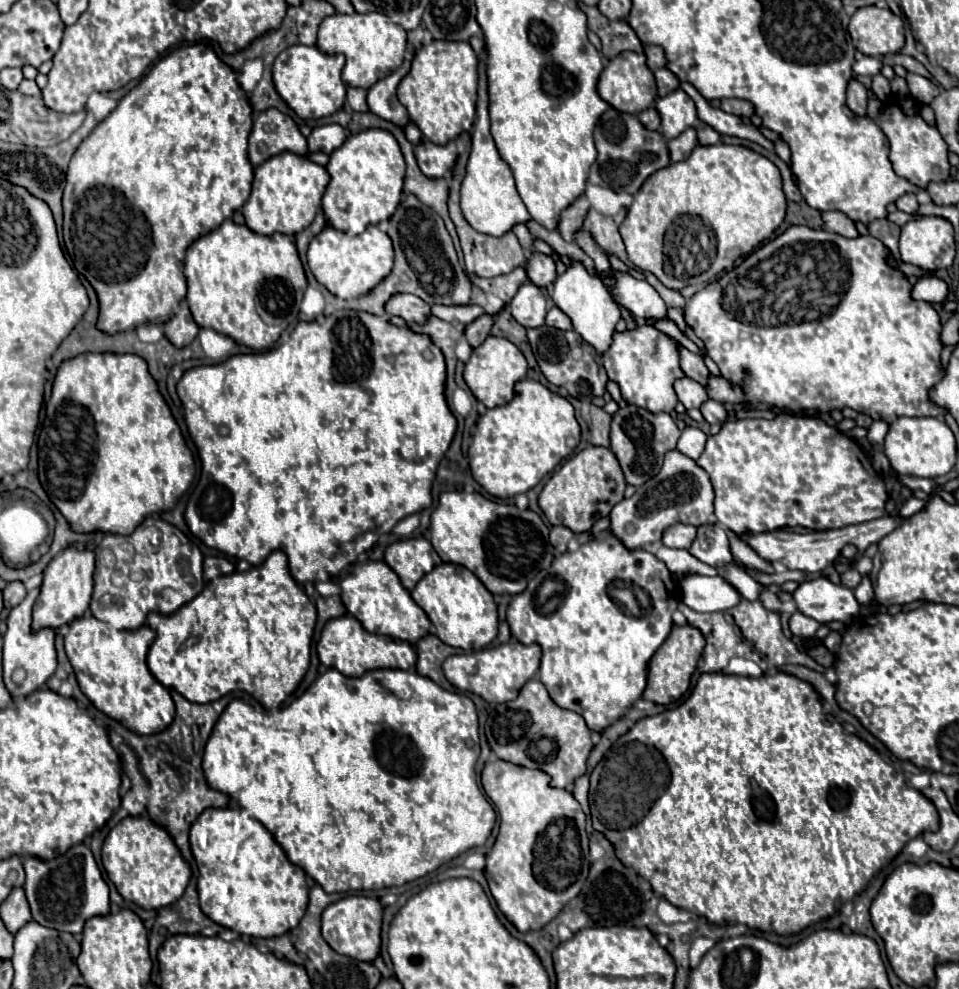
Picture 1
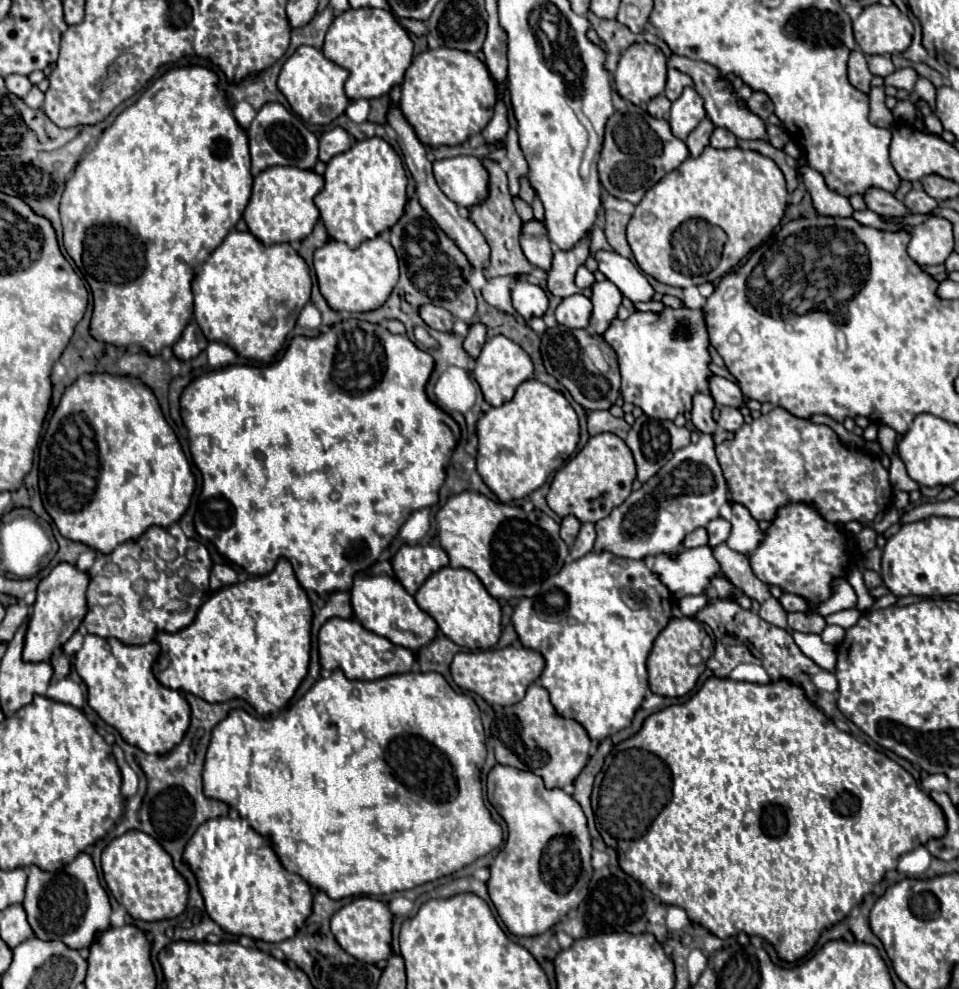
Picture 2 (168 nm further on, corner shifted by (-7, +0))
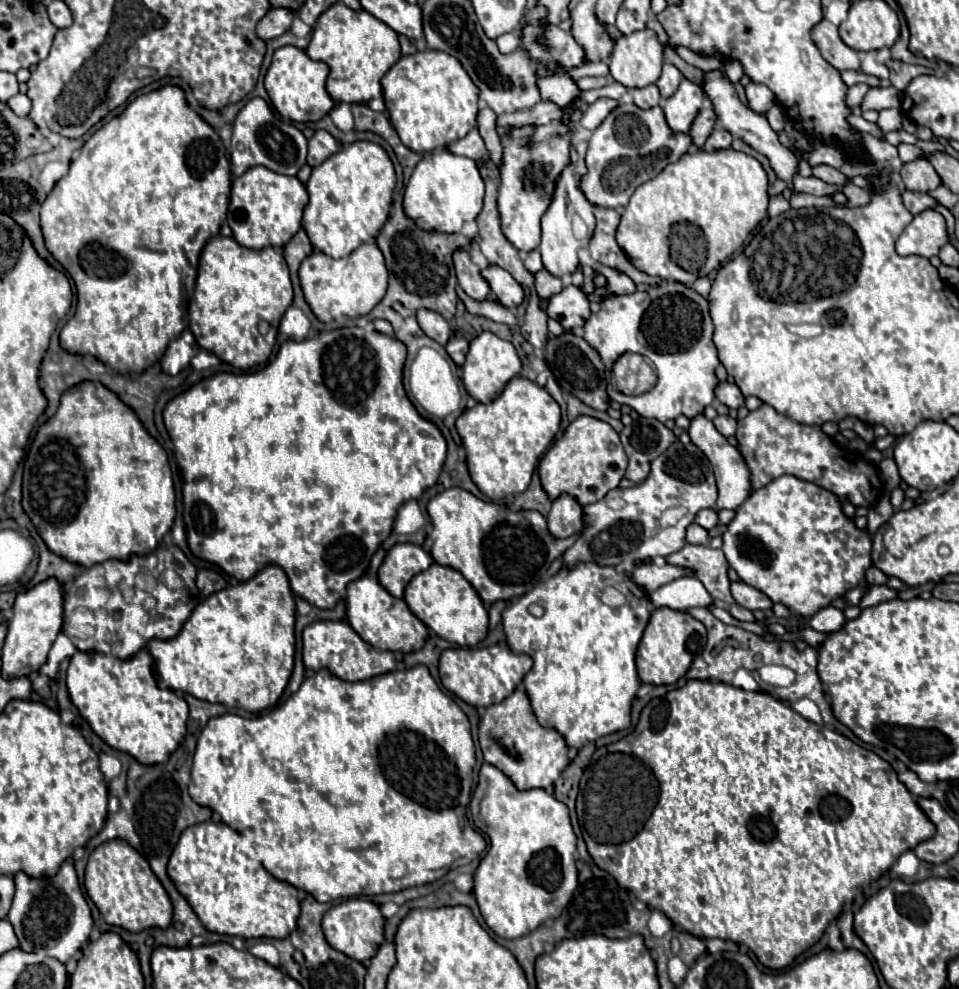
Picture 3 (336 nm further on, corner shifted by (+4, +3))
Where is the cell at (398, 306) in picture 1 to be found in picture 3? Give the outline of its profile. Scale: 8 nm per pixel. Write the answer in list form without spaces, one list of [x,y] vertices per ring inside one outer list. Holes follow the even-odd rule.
[[[419,309],[417,311],[417,321],[419,321],[419,327],[423,329],[423,333],[431,339],[435,339],[437,343],[445,345],[449,335],[451,335],[451,327],[449,327],[449,321],[443,319],[437,311],[429,311],[429,309]]]

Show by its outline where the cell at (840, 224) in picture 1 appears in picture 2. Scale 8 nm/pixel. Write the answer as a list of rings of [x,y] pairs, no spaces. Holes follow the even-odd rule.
[[[802,166],[800,174],[804,176],[804,186],[812,194],[812,204],[820,214],[824,214],[824,216],[844,216],[844,218],[852,216],[854,208],[850,206],[848,198],[832,192],[824,184],[824,176],[820,176],[820,172],[816,172],[814,168]]]

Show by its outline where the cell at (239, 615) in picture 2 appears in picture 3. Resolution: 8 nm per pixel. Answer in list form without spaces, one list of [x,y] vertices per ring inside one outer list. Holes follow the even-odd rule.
[[[267,565],[249,581],[241,581],[205,597],[185,621],[177,637],[165,641],[151,639],[147,649],[155,663],[157,685],[163,689],[179,689],[197,699],[223,703],[251,713],[273,707],[291,677],[291,651],[295,653],[295,595],[285,571],[277,565]]]

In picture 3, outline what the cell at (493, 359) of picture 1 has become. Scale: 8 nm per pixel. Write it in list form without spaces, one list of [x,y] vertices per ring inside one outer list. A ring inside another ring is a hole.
[[[485,331],[471,341],[471,347],[467,351],[467,359],[463,365],[463,385],[475,401],[491,403],[493,399],[497,399],[501,395],[507,381],[513,379],[515,375],[519,375],[519,371],[521,371],[521,359],[519,359],[515,347],[509,341],[503,341],[497,335]]]

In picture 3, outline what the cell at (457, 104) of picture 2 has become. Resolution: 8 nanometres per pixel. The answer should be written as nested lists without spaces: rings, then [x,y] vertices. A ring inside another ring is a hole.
[[[427,49],[403,55],[381,79],[381,85],[391,125],[403,145],[417,153],[447,147],[477,125],[479,89],[463,65],[445,51]]]

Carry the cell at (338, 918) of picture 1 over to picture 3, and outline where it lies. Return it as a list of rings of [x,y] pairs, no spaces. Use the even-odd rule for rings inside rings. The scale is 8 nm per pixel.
[[[345,899],[333,905],[323,917],[323,933],[327,943],[357,961],[367,961],[377,953],[379,945],[383,943],[383,925],[385,919],[379,907],[367,899]]]

